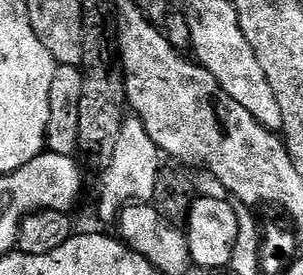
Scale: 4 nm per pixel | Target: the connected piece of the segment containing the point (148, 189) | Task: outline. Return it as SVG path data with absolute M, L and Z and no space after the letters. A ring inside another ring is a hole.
M135 116L126 117L123 132L119 132L119 141L115 143L115 152L108 159L109 167L105 170L105 183L101 186L101 203L97 210L105 222L112 223L121 211L130 204L145 204L155 192L155 180L163 165L161 149L147 136L141 121Z

